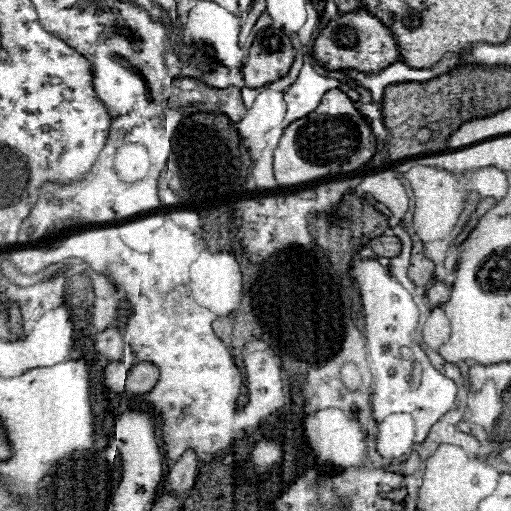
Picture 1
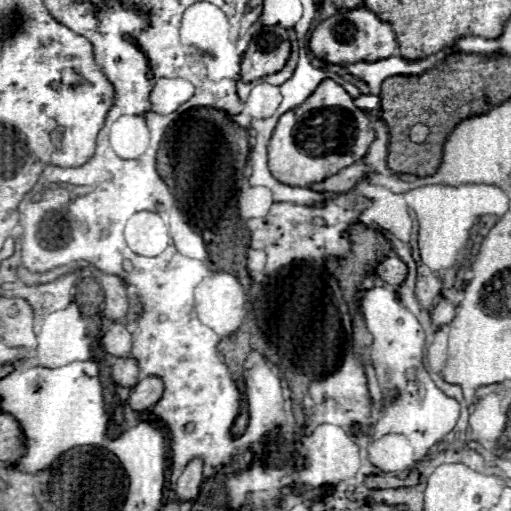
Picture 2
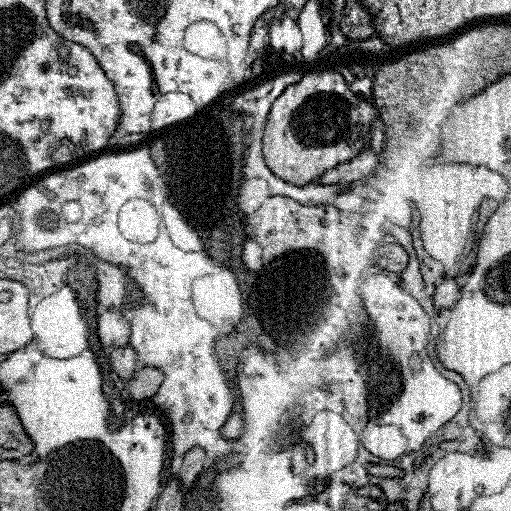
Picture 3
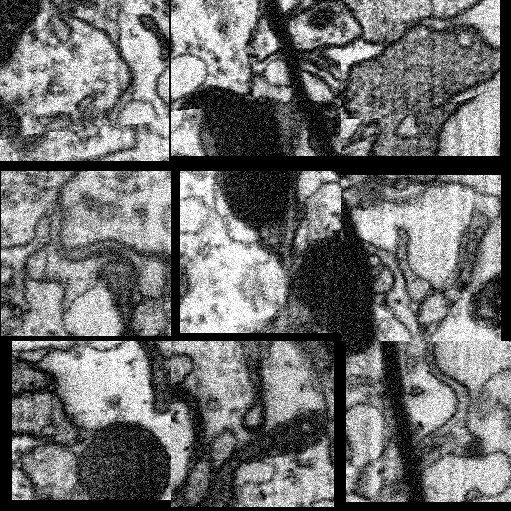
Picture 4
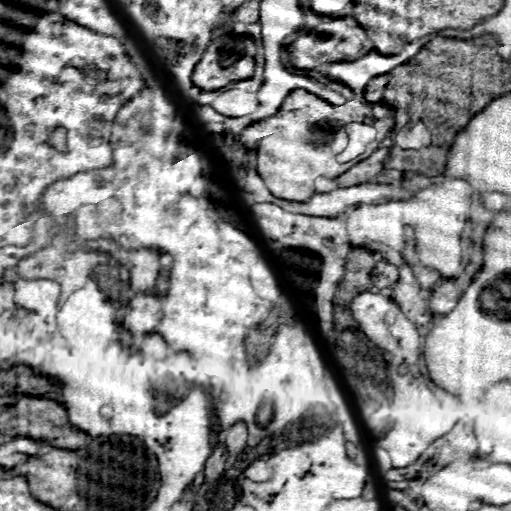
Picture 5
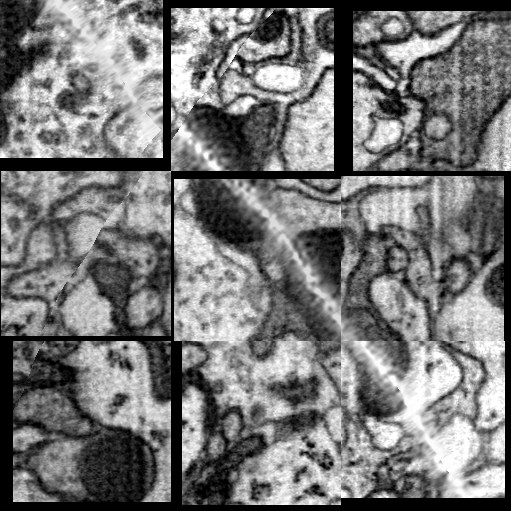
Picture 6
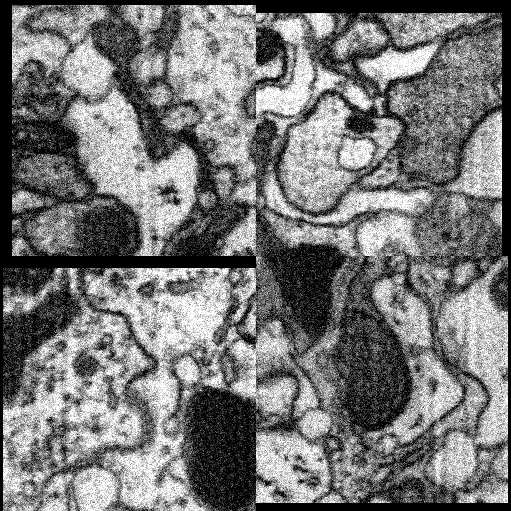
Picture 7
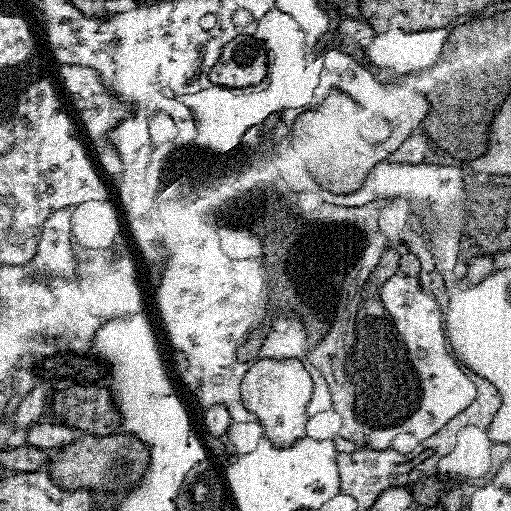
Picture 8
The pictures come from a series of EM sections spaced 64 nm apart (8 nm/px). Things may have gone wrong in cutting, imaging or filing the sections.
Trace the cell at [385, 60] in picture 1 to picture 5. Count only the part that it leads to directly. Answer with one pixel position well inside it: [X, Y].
[317, 48]

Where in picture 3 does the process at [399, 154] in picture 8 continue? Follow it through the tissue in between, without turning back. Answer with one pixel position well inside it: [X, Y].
[354, 171]

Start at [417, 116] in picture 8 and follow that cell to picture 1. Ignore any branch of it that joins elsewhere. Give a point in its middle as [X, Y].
[320, 151]

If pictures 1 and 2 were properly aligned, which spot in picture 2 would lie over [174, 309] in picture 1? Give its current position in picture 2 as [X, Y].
[175, 328]

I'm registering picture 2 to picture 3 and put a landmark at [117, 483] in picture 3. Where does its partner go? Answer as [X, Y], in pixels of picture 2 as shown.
[122, 484]

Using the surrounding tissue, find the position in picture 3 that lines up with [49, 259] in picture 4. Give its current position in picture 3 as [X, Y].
[16, 255]

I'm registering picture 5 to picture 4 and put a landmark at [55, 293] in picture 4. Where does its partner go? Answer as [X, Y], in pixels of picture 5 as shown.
[45, 294]

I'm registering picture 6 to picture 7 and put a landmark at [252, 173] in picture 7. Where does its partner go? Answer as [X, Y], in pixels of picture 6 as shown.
[264, 410]

